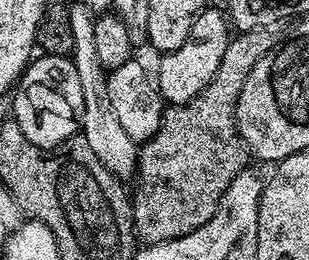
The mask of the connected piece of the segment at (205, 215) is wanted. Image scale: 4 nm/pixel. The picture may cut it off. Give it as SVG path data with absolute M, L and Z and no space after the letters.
M275 27L251 29L229 39L218 74L210 78L206 90L185 104L165 107L154 138L143 141L138 152L135 179L140 180L131 197L136 234L148 244L177 240L210 222L218 210L226 186L249 167L250 153L236 133L236 107L250 70L263 56L281 43Z

